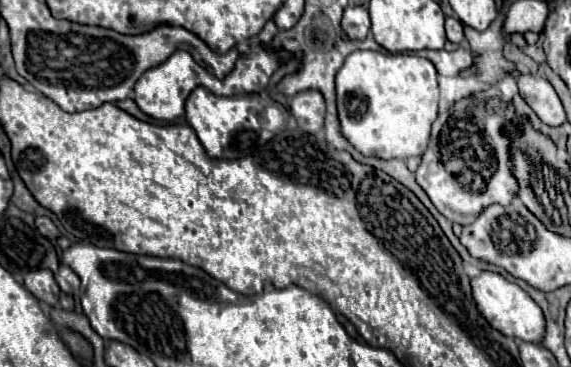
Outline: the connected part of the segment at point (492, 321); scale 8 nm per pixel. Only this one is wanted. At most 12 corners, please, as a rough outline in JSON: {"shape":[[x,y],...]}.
{"shape":[[483,271],[471,295],[505,337],[541,343],[539,305],[503,275]]}

